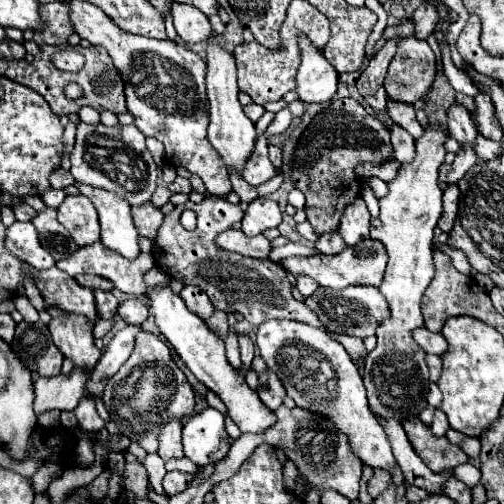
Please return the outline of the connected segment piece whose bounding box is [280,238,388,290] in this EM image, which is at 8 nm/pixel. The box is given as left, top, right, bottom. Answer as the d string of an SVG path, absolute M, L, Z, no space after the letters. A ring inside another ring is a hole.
M364 240L360 244L348 246L342 254L338 256L326 256L326 254L318 254L312 258L300 258L300 256L292 256L292 258L284 258L280 260L282 268L286 272L290 272L292 276L310 276L314 278L320 286L324 288L346 288L346 286L354 286L354 284L362 284L362 286L380 286L382 276L384 276L384 268L386 268L386 248L382 242L376 240Z

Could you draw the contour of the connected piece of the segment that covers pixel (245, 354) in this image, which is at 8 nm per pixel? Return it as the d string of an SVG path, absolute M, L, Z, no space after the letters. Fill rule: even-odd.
M240 334L238 336L238 344L240 344L240 356L242 356L242 362L244 362L244 366L242 366L242 374L252 366L252 358L254 358L254 344L252 344L252 340L246 336L246 334Z

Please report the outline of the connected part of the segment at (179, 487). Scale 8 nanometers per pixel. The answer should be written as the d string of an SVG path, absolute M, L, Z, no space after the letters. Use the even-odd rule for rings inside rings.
M168 472L164 476L164 490L166 490L168 496L174 496L178 492L184 492L190 486L192 480L194 480L192 474L186 474L186 472Z

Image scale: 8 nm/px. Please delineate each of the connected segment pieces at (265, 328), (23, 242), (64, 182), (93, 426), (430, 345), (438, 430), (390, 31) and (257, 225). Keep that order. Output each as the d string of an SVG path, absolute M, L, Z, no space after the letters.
M268 320L260 324L256 344L266 366L278 374L296 406L334 420L338 430L350 438L350 448L354 448L364 464L386 470L396 464L386 432L382 432L382 426L370 412L362 376L342 344L326 336L326 332L294 320Z
M14 222L12 226L8 226L4 246L10 254L18 256L18 260L34 268L54 266L54 258L40 246L38 232L30 222Z
M58 169L50 175L50 185L54 189L65 189L74 184L75 179L69 171Z
M84 396L84 398L80 400L80 404L76 406L74 414L76 414L78 424L80 424L82 430L94 430L94 432L100 432L100 430L104 428L104 420L98 416L94 400L88 398L88 396Z
M416 328L414 334L412 334L412 338L414 338L414 342L416 342L424 352L428 352L428 354L438 354L438 356L442 356L442 354L446 352L446 348L448 348L442 334L434 334L434 332L426 330L426 328Z
M436 410L436 414L434 414L434 420L432 420L432 432L436 434L436 436L442 436L442 434L446 434L446 430L450 428L448 426L448 420L446 420L446 414L442 412L442 410Z
M402 20L400 24L388 26L388 28L384 30L384 38L392 38L392 36L404 36L404 38L408 38L408 36L412 36L412 34L414 34L414 28L410 28L410 22L408 22L408 20Z
M256 198L250 202L242 218L242 232L246 236L258 236L266 228L276 228L280 222L282 222L282 214L278 204L266 198Z

